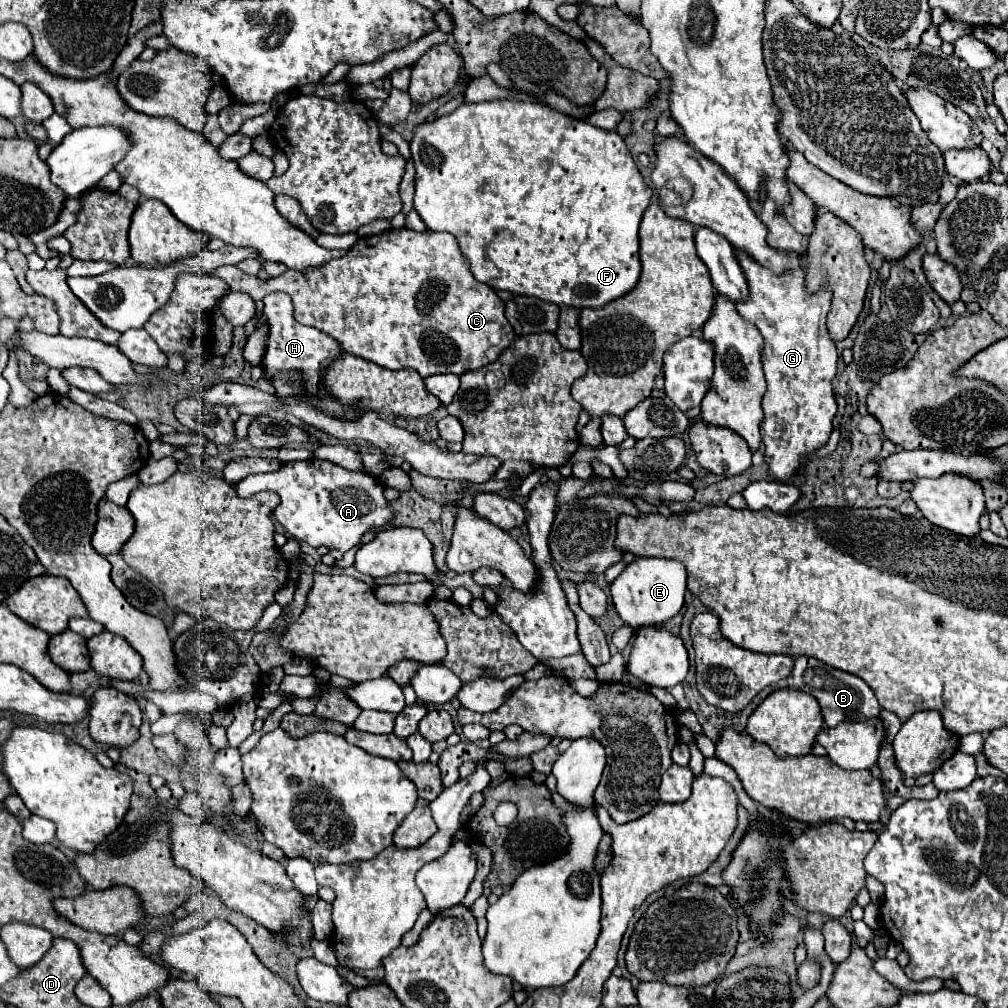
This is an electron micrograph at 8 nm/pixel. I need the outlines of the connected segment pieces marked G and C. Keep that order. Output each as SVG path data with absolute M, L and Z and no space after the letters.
M735 249L735 257L741 263L741 269L749 285L749 295L745 301L737 303L737 311L741 313L741 317L755 323L755 327L759 329L765 341L761 349L761 361L763 361L763 369L769 385L761 403L763 407L761 437L765 443L765 461L769 463L771 479L787 481L797 473L801 455L809 455L821 445L825 445L833 431L831 423L837 413L837 403L833 395L833 379L837 373L837 349L835 349L835 341L829 337L829 331L825 327L825 319L831 309L831 293L829 289L819 289L815 293L807 291L805 265L799 265L789 273L785 271L777 275L775 271L763 267L761 263L757 263L753 257L749 257L739 249Z
M407 227L389 229L359 239L341 259L331 259L329 263L307 271L287 269L283 275L267 281L243 273L237 265L223 265L213 271L213 275L223 279L229 285L229 291L249 293L253 299L263 299L271 291L285 291L293 299L295 319L301 325L325 331L351 355L373 361L385 369L411 367L421 377L437 373L461 375L465 371L481 369L493 363L517 337L505 319L505 303L489 285L473 279L469 263L461 257L457 241L455 237L449 237L449 233L429 229L417 233Z

